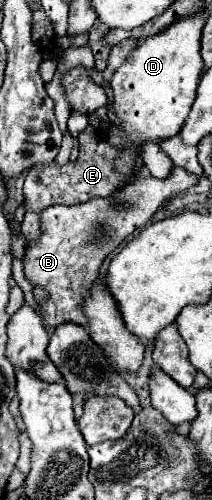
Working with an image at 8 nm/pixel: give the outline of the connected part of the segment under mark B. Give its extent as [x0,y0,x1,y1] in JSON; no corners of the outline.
[22,168,196,330]

